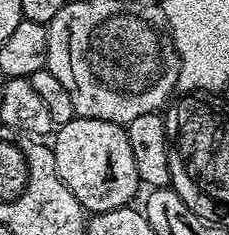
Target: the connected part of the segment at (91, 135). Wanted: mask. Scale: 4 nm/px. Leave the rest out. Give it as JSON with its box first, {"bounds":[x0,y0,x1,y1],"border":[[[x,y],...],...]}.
{"bounds":[53,116,140,215],"border":[[[76,116],[68,124],[57,127],[53,138],[56,172],[72,196],[76,196],[83,210],[91,215],[103,214],[135,201],[134,193],[140,190],[140,183],[125,125]]]}

